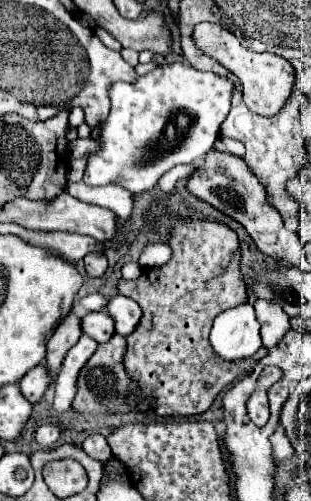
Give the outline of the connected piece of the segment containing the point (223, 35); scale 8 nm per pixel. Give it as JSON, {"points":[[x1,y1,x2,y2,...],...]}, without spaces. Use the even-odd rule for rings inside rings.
{"points":[[201,22,195,26,195,43,205,54,215,58,227,70,239,76,241,86,243,86,243,100,247,102,251,111,263,116,272,116,283,108,295,81,293,67,285,59,275,54,249,52,247,48,239,44,235,34,211,22],[257,56,262,56,262,60,255,60]]}

